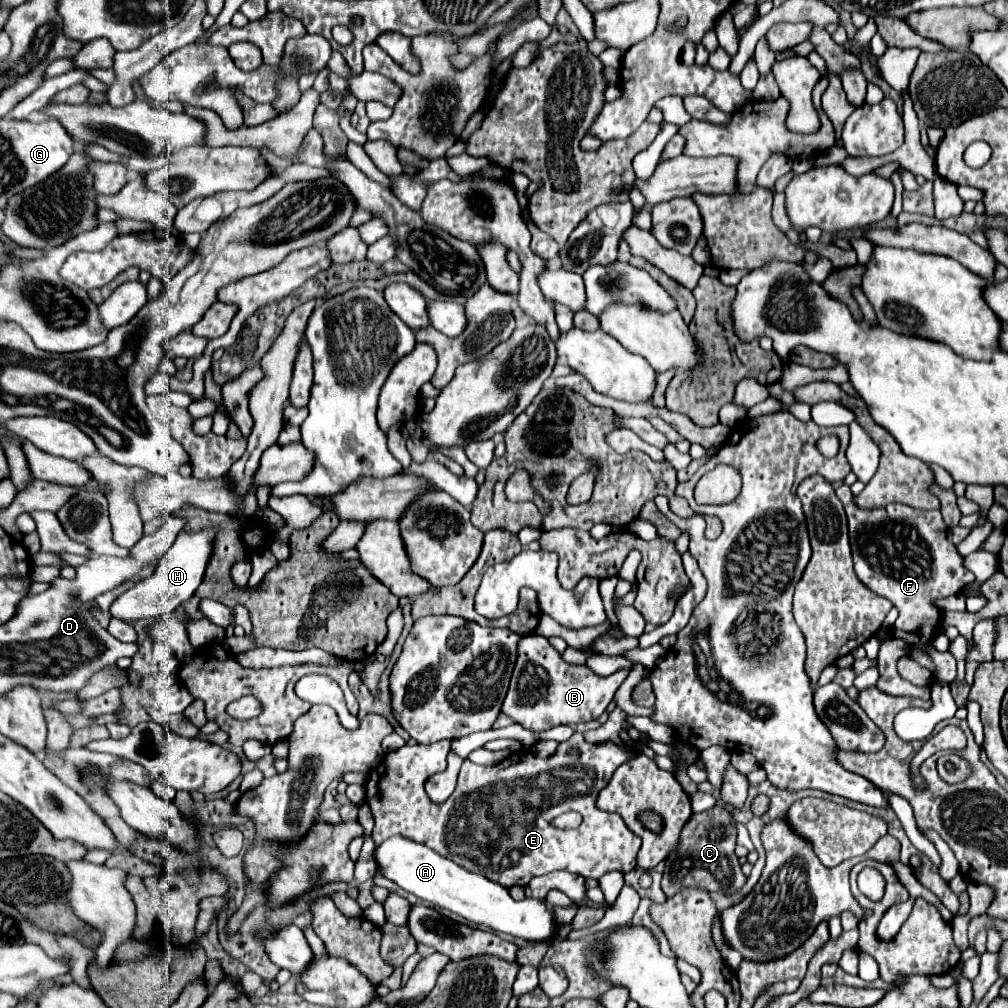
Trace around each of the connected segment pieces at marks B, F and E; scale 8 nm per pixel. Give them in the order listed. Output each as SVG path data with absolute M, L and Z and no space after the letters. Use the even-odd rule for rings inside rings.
M526 634L518 644L518 658L502 712L534 732L560 724L590 722L606 710L626 676L628 670L618 670L610 676L598 676L588 666L572 666L562 660L556 648L550 646L548 638L540 634Z
M842 484L836 494L846 508L854 570L858 578L872 592L888 598L900 612L892 628L894 638L926 650L936 664L934 678L952 682L956 676L956 660L950 652L936 652L930 648L930 640L940 624L940 612L932 606L932 600L962 592L966 584L976 580L976 576L964 566L964 558L946 538L948 526L944 524L940 510L914 510L906 504L886 504L876 510L858 508L846 484Z
M574 732L574 736L566 742L560 742L554 756L546 760L538 758L532 750L514 752L500 764L486 768L476 766L470 760L464 760L458 774L456 790L446 802L436 804L430 798L426 798L424 782L428 780L428 774L446 770L448 748L450 748L450 740L442 740L430 745L402 746L400 750L388 752L384 760L370 772L366 782L366 802L376 822L372 832L376 844L384 842L394 834L412 838L420 844L428 844L428 848L434 848L436 852L440 852L440 856L448 856L456 860L456 864L460 864L462 868L468 868L470 872L480 872L482 876L488 876L488 880L496 884L504 884L506 888L526 886L532 880L532 876L544 876L554 870L566 870L584 878L598 880L602 874L612 870L626 874L636 868L636 852L640 850L640 838L626 828L620 816L602 812L594 804L598 792L610 782L612 772L618 768L618 764L624 764L628 758L634 758L638 754L636 750L620 748L610 742L590 744L580 732ZM570 746L578 746L582 750L582 756L580 758L568 756L566 750ZM570 810L576 810L584 816L580 828L576 830L552 828L550 822L562 812L570 812Z

